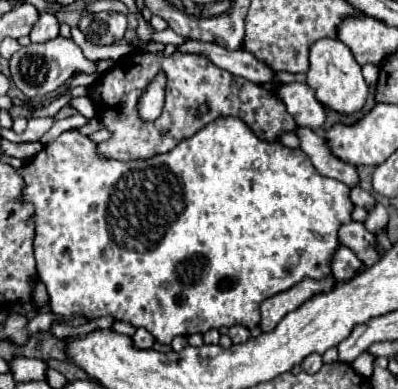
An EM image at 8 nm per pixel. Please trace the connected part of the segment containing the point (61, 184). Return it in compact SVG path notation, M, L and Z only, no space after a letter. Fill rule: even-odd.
M218 117L196 135L180 141L172 151L154 155L150 159L138 161L116 161L106 159L96 153L96 141L88 135L82 135L78 129L64 131L56 141L44 145L40 153L34 155L26 165L16 169L24 179L24 189L20 195L22 203L32 203L34 213L30 221L34 223L34 257L38 279L46 285L50 297L50 309L64 319L72 319L74 315L96 319L96 317L112 317L116 321L130 323L134 327L144 327L148 333L162 345L170 345L170 341L178 335L194 335L206 333L208 329L244 325L254 329L260 321L260 303L292 285L300 283L304 277L324 279L330 275L328 261L332 259L332 249L338 245L338 227L342 223L352 221L352 201L348 197L350 187L338 179L328 179L320 175L310 163L308 155L302 149L288 149L278 141L264 141L252 133L252 129L238 117Z

